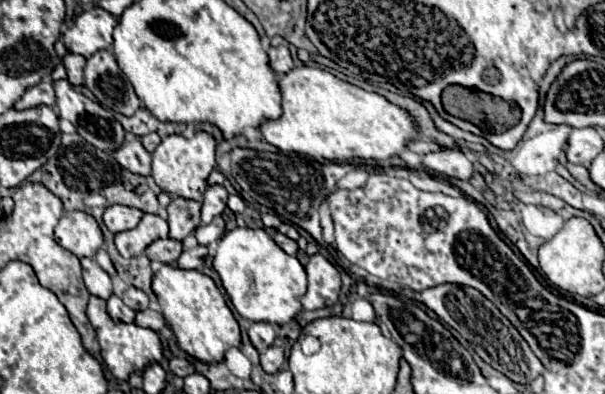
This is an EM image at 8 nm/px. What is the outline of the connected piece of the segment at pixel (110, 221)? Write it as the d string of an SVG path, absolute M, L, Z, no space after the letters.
M110 205L104 209L104 225L108 227L108 231L112 233L120 233L126 229L134 229L140 221L144 213L134 209L134 207L126 207L126 205Z

